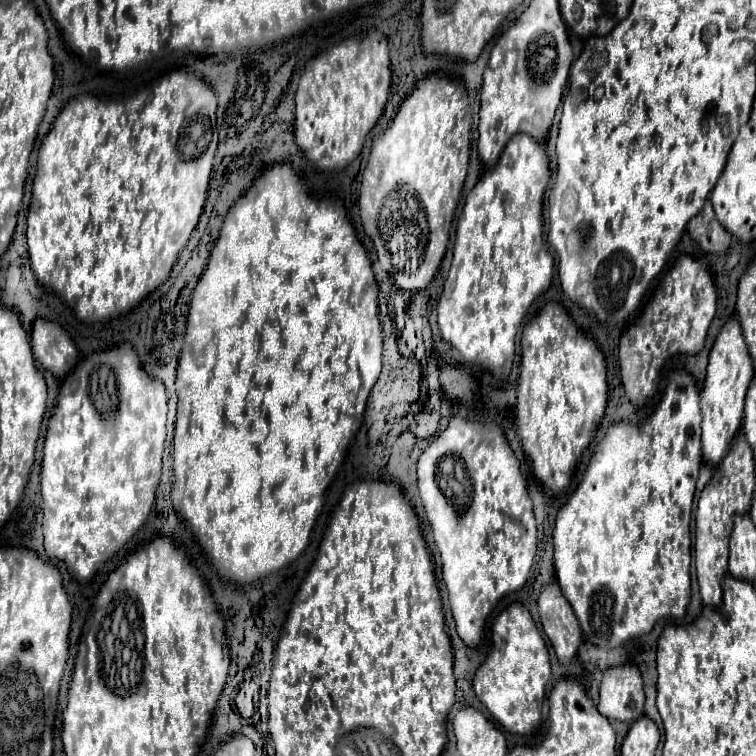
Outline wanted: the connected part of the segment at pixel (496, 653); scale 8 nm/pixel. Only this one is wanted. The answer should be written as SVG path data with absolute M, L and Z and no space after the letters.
M521 603L509 605L491 625L491 647L473 681L479 701L509 733L527 735L541 723L541 709L545 703L545 687L549 677L549 653L531 619L531 613Z

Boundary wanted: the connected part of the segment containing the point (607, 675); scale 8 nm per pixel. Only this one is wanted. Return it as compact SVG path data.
M625 663L603 671L597 705L601 715L633 723L643 715L643 703L645 693L637 665Z

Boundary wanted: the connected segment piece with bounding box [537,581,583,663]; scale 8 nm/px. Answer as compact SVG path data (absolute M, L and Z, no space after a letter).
M555 581L547 583L539 591L537 609L543 631L549 637L557 659L561 663L569 663L575 657L583 635L579 621L571 611L571 605L567 603L567 599L563 599L563 593L559 591L559 585Z

